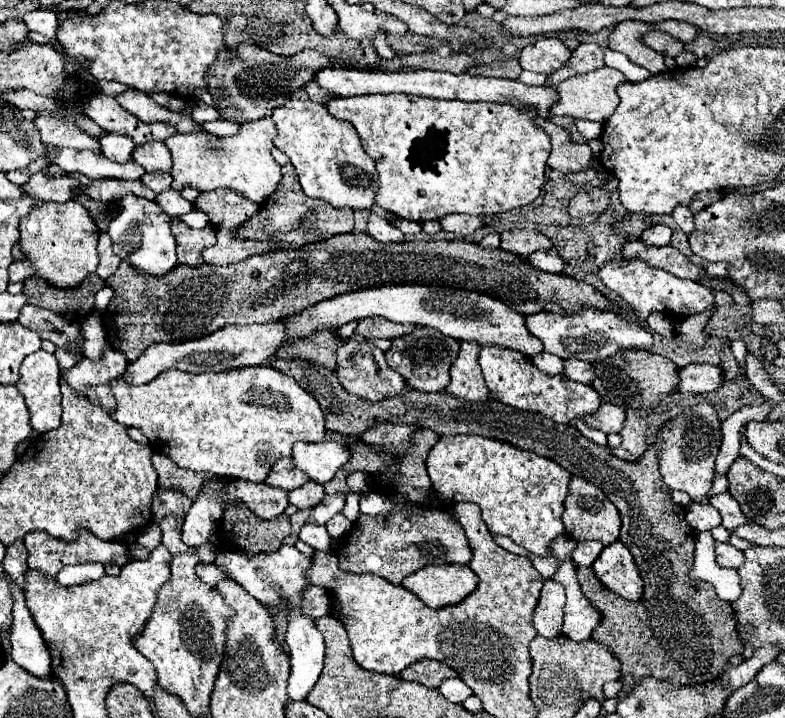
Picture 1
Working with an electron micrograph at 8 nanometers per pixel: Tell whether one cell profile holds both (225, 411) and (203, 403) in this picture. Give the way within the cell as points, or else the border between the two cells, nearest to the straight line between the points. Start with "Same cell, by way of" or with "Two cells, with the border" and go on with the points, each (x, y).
Same cell, by way of (215, 402)

